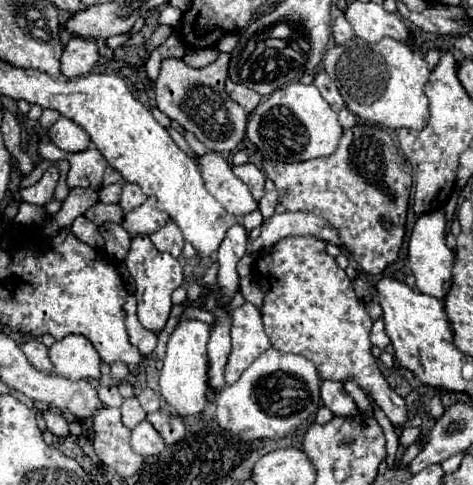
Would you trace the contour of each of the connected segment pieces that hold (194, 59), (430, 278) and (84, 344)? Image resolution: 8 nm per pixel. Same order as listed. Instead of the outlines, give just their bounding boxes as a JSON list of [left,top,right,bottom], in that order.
[[183,48,219,68],[409,210,455,300],[49,334,101,380]]

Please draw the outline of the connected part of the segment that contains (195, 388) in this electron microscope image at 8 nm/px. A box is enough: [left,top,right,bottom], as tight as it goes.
[159,318,209,416]

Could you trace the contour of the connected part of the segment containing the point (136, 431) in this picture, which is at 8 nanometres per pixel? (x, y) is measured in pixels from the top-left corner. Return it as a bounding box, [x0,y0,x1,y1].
[131,420,165,456]

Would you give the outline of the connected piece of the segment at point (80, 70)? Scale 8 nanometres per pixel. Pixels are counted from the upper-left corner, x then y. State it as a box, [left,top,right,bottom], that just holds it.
[61,38,99,78]

